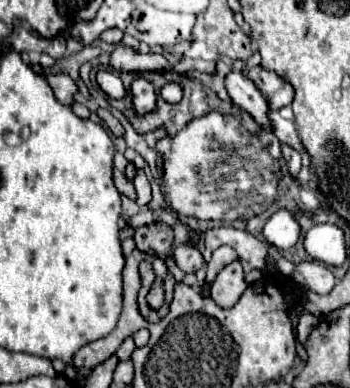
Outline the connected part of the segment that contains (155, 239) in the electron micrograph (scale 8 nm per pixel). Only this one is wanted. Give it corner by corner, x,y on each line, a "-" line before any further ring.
152,224
136,230
136,246
148,254
156,254
160,258
168,258
172,254
174,232
166,224

